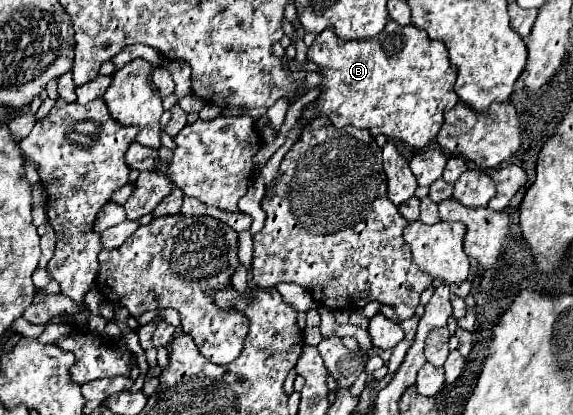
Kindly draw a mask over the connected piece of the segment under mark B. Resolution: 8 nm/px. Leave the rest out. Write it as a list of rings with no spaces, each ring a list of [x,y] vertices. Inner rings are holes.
[[[390,20],[384,30],[372,38],[372,40],[350,40],[350,42],[342,42],[336,34],[334,34],[334,28],[326,28],[324,32],[320,32],[314,40],[314,44],[308,48],[308,60],[318,64],[318,74],[322,76],[322,82],[320,82],[320,94],[318,98],[314,100],[314,118],[318,116],[326,116],[334,128],[342,128],[342,126],[354,126],[354,128],[366,128],[370,132],[370,136],[378,136],[378,134],[384,134],[388,138],[396,138],[396,140],[402,140],[414,148],[424,148],[430,140],[436,138],[436,134],[440,132],[442,128],[442,122],[444,122],[444,112],[448,112],[450,108],[454,108],[458,104],[458,96],[454,92],[454,82],[456,82],[456,70],[448,64],[448,54],[446,54],[446,46],[438,40],[430,40],[426,32],[418,30],[416,26],[400,26],[398,22]]]

